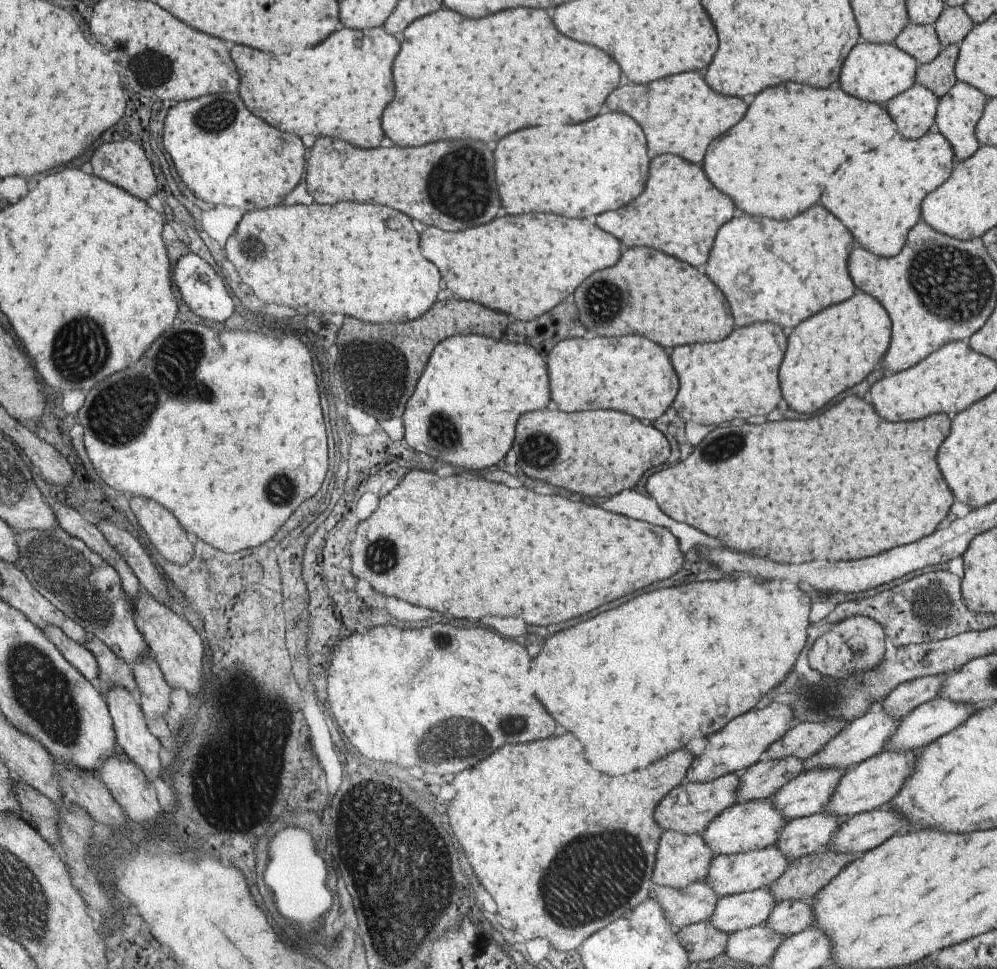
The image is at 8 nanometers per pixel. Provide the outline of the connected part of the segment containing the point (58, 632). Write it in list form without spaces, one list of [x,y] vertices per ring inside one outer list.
[[[50,625],[46,627],[44,633],[61,651],[62,656],[74,665],[90,680],[98,680],[100,668],[96,657],[85,647],[75,640],[72,640],[61,628]]]

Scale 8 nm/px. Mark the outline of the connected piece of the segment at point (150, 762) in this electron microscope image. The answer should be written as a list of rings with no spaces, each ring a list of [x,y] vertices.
[[[114,687],[104,695],[106,695],[109,701],[110,712],[113,714],[120,750],[124,751],[130,757],[130,760],[133,760],[142,768],[144,776],[152,784],[158,784],[154,780],[154,776],[158,776],[160,774],[160,768],[162,768],[162,764],[160,764],[160,742],[158,742],[159,738],[154,738],[148,732],[148,726],[146,726],[144,716],[142,716],[143,710],[140,710],[140,706],[134,702],[134,696],[127,688]]]

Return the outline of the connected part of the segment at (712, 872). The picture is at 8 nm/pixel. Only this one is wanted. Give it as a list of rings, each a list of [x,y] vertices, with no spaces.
[[[774,846],[745,853],[715,855],[704,881],[712,887],[714,894],[727,897],[744,891],[769,887],[784,872],[789,862],[790,859]]]

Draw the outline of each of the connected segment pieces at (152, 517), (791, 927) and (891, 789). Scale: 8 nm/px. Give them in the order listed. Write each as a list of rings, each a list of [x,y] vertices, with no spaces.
[[[132,497],[129,498],[130,508],[136,516],[138,524],[144,530],[144,534],[148,534],[148,540],[156,548],[156,552],[162,555],[166,561],[170,561],[175,565],[185,565],[192,560],[194,548],[192,542],[186,536],[186,528],[181,521],[174,516],[170,509],[167,509],[162,503],[148,497]]]
[[[787,900],[776,903],[766,926],[784,938],[798,934],[813,922],[813,908],[809,902]]]
[[[884,750],[884,752],[873,755],[852,768],[848,768],[822,812],[846,819],[863,812],[873,811],[882,806],[888,806],[893,796],[905,783],[905,780],[909,779],[910,773],[915,767],[918,753],[918,751],[903,753]]]

